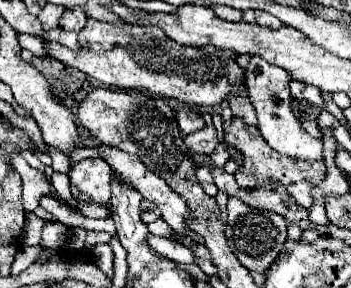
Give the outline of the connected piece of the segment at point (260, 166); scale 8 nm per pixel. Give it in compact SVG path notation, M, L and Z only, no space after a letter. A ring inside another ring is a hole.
M232 116L232 120L228 120L228 122L224 122L224 142L234 146L244 158L244 166L234 174L236 182L240 186L261 186L262 182L272 178L272 180L280 182L296 198L298 204L302 204L308 210L312 208L310 188L318 186L326 178L324 162L296 162L296 158L284 158L284 154L276 154L276 150L272 150L268 146L268 142L264 142L264 138L260 136L260 130L256 130L256 126L246 126L244 120L236 118L236 116Z

